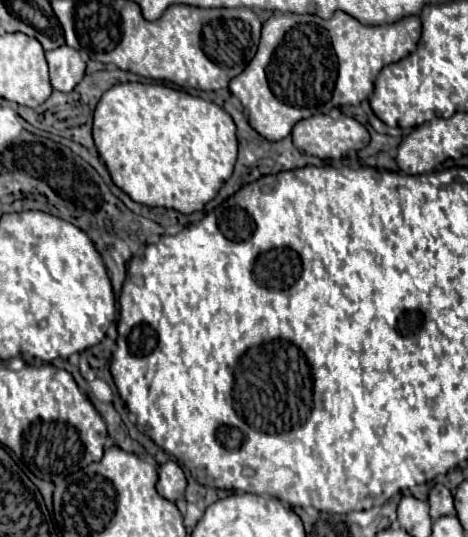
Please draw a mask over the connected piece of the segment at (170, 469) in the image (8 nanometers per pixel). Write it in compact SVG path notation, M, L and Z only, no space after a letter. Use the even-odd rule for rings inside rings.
M166 461L164 465L160 465L156 489L162 497L166 497L170 501L176 501L178 497L184 495L186 477L184 477L182 467L176 461Z

